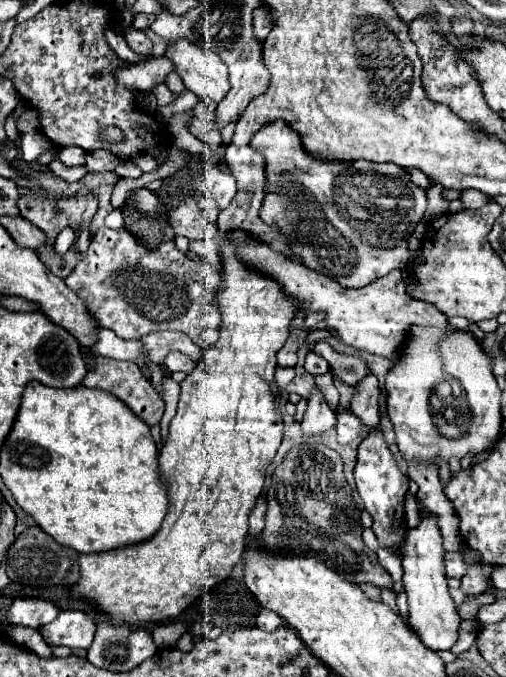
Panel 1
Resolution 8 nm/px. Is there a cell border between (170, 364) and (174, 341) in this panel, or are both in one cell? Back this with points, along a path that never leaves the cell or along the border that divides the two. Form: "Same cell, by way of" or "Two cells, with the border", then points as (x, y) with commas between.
Two cells, with the border (163, 367), (165, 358), (174, 351), (189, 356), (196, 363)

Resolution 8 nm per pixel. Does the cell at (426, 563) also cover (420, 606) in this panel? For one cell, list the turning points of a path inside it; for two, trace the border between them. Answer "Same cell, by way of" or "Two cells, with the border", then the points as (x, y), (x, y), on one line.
Same cell, by way of (422, 607)

